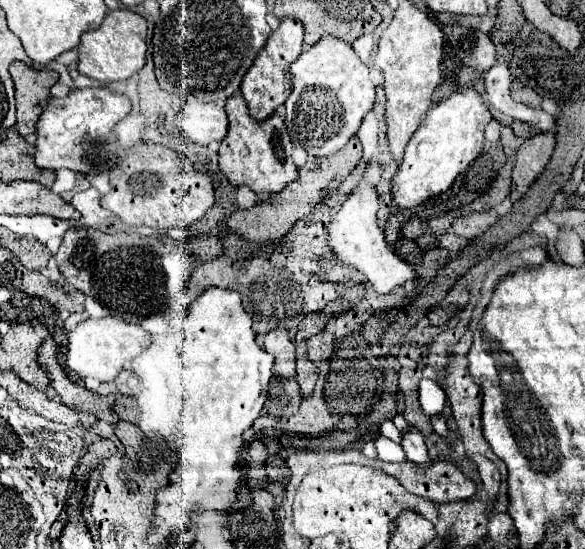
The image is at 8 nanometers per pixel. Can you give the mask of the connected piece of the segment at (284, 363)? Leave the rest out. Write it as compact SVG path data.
M284 328L270 330L264 338L264 348L276 358L274 360L274 374L276 376L294 376L294 362L296 362L296 346L292 344L288 332Z

